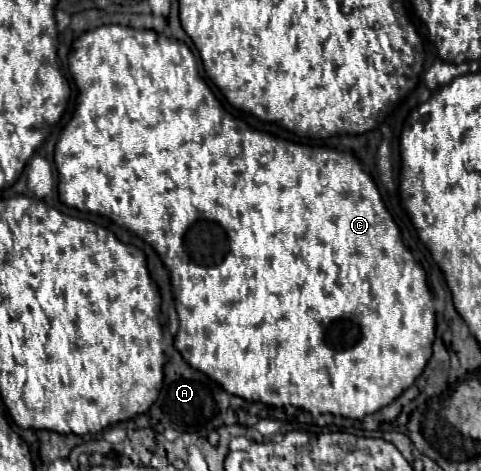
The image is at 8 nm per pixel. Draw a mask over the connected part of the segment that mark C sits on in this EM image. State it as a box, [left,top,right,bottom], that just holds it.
[54,26,436,418]

